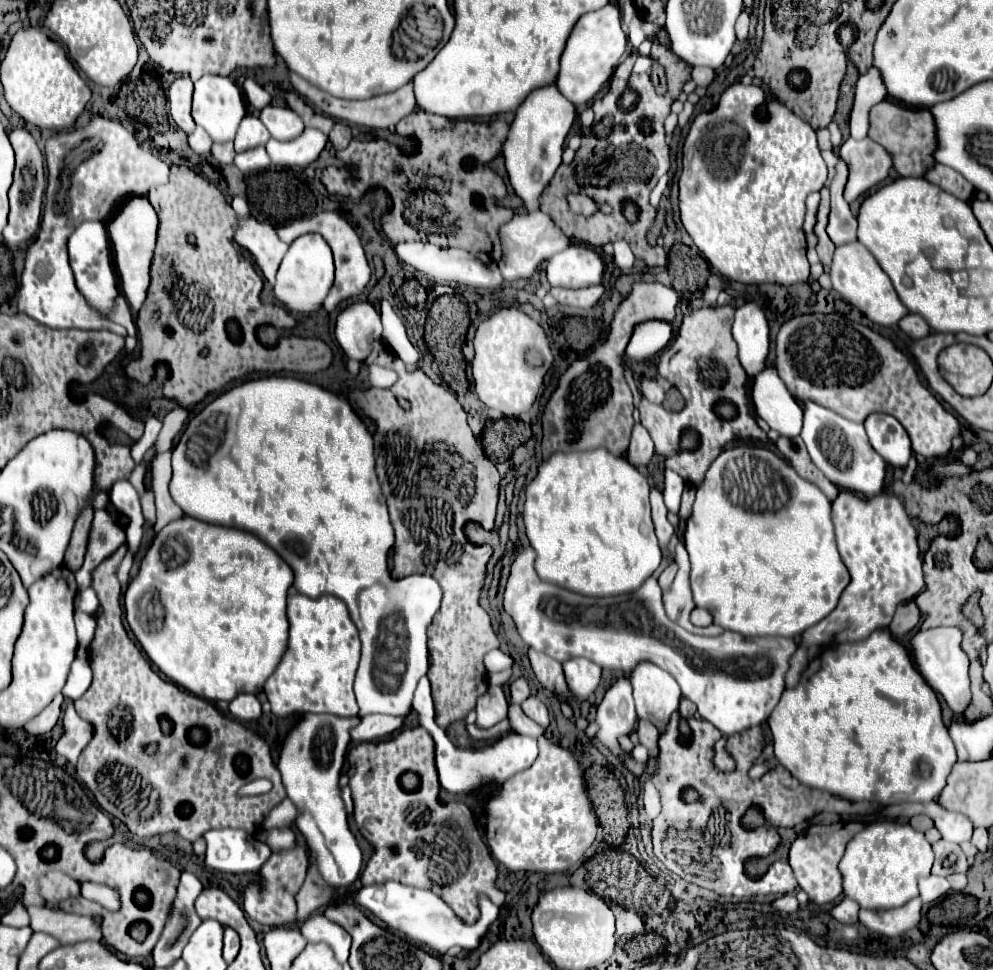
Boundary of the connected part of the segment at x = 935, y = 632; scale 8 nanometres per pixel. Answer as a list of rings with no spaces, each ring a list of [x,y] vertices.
[[[935,627],[935,629],[921,629],[909,641],[917,669],[921,677],[931,685],[935,693],[941,693],[955,715],[963,715],[971,703],[971,689],[969,689],[969,659],[961,649],[961,631],[957,627]]]

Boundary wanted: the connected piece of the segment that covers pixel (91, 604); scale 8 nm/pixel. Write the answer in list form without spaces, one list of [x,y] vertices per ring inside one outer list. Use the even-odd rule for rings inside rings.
[[[89,587],[80,591],[76,597],[75,608],[77,611],[93,615],[99,608],[99,600],[95,591]]]

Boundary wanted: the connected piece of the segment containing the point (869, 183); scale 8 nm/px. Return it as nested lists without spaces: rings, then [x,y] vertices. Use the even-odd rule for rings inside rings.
[[[849,137],[841,145],[841,157],[849,165],[849,181],[843,193],[847,203],[853,203],[859,195],[879,185],[891,169],[889,153],[881,145],[875,145],[869,137],[863,141]]]

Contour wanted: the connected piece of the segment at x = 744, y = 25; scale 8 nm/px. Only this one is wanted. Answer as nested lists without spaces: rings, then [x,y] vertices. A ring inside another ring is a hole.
[[[743,11],[741,17],[737,19],[735,31],[737,31],[737,41],[739,41],[739,43],[747,41],[747,35],[749,35],[749,15],[747,15],[747,11]]]

